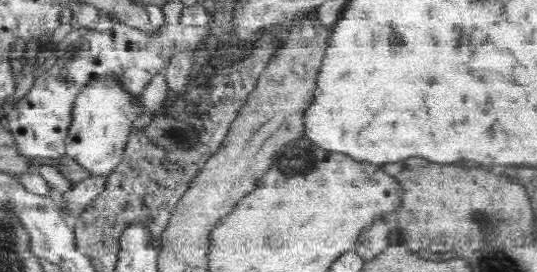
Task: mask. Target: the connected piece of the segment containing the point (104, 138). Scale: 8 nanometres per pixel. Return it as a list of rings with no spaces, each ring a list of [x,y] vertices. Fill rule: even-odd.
[[[114,83],[89,84],[76,99],[66,155],[88,171],[88,176],[106,180],[122,160],[126,136],[139,116],[139,105],[140,102],[128,103],[128,93]]]

